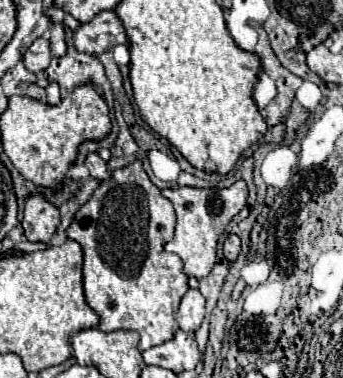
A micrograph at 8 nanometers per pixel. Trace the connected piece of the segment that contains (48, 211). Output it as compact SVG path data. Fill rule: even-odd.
M32 194L24 206L24 234L30 242L50 242L60 224L58 208L44 198L44 194Z

